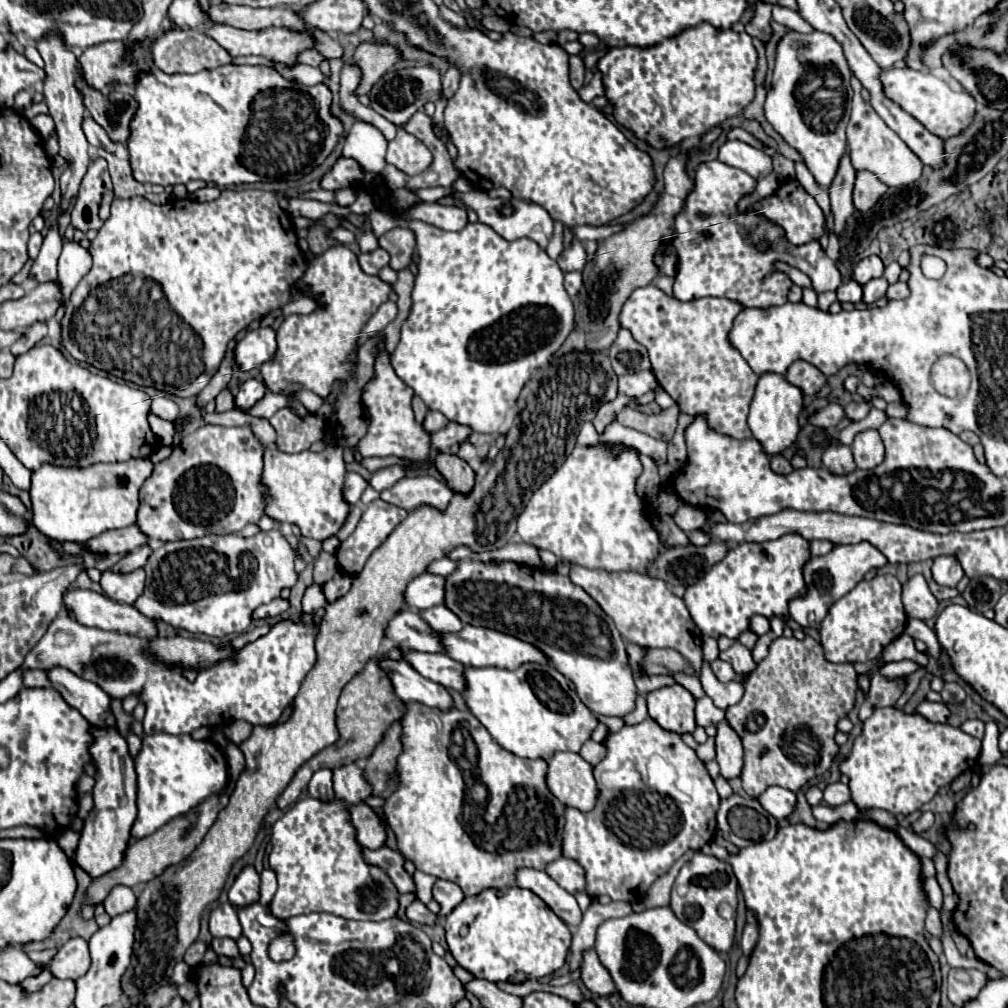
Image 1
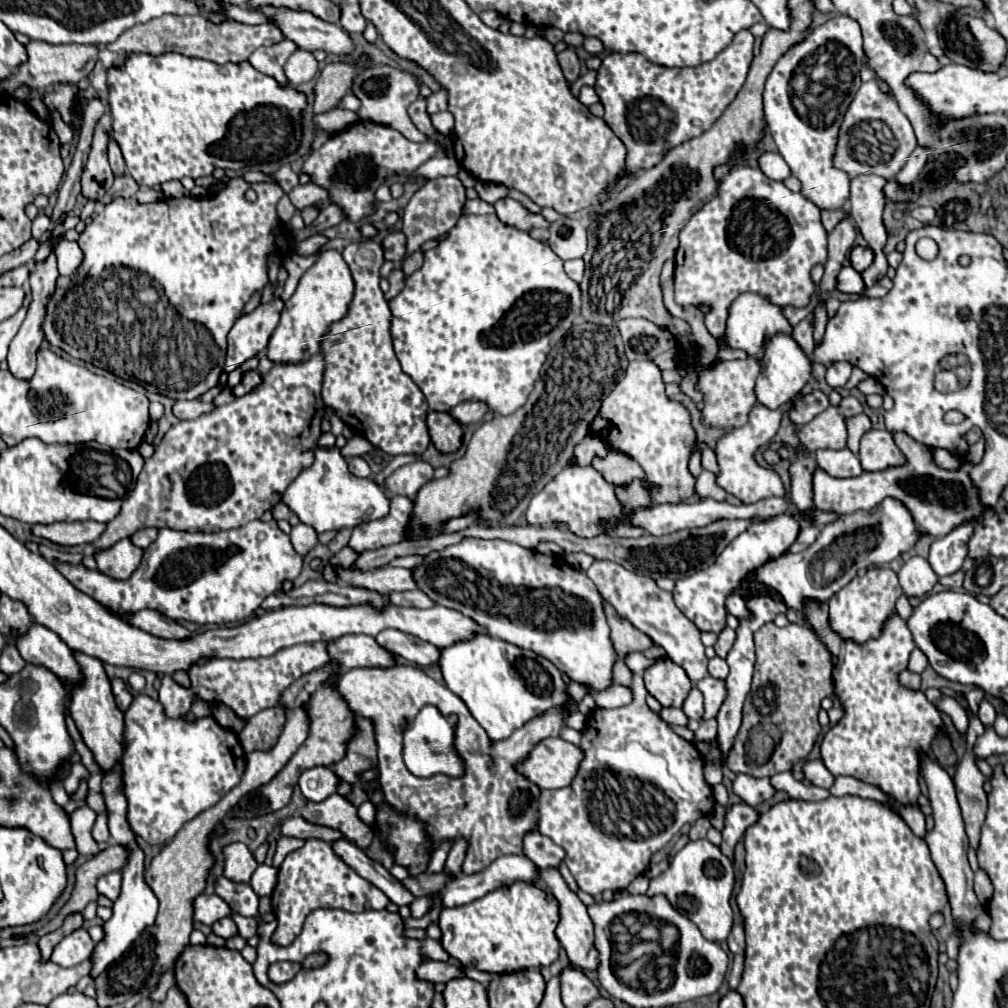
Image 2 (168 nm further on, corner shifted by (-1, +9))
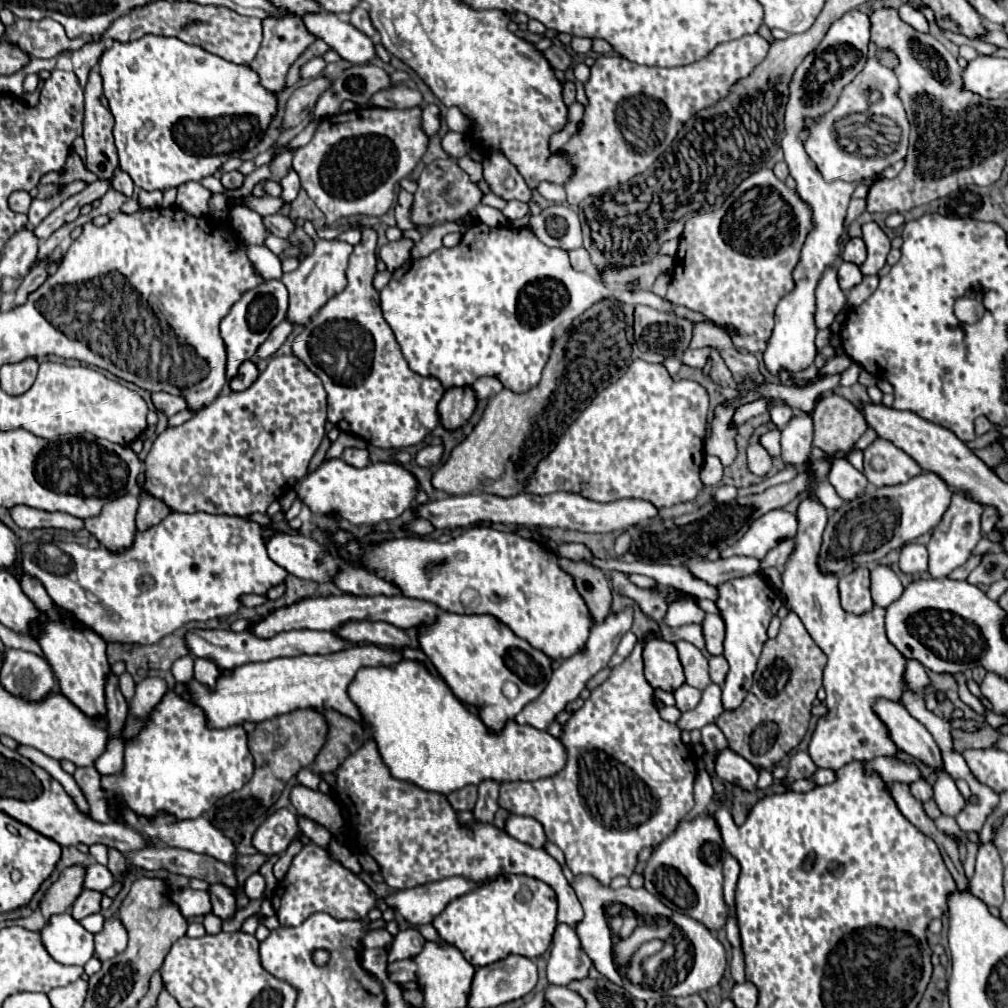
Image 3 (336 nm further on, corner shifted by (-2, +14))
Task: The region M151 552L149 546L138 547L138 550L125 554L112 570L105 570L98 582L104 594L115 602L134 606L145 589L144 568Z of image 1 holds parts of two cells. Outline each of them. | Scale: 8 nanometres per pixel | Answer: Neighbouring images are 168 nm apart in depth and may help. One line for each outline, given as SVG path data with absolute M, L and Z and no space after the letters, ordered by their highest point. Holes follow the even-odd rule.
M149 546L138 547L138 550L134 550L125 554L118 563L114 565L112 570L120 574L130 574L133 571L145 568L147 560L149 560L152 550Z
M144 568L133 571L130 574L120 574L115 570L105 570L100 580L98 583L101 584L102 590L108 598L118 603L134 606L135 601L143 595L146 573Z

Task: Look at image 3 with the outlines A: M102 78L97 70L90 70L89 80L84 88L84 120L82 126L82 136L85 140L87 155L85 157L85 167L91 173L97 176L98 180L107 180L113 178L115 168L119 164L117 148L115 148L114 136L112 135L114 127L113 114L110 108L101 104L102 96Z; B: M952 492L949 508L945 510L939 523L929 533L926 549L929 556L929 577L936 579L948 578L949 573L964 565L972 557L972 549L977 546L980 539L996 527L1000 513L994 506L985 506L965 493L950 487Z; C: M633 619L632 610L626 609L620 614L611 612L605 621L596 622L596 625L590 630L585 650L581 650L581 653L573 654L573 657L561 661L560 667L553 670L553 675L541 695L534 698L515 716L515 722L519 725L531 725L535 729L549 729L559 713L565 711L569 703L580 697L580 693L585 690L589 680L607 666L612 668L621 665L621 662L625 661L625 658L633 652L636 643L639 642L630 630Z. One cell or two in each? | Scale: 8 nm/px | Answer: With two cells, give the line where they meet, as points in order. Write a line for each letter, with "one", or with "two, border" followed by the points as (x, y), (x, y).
A: one
B: two, border (985, 506), (980, 520), (981, 531), (984, 534)
C: two, border (629, 629), (617, 643), (608, 661), (609, 665)

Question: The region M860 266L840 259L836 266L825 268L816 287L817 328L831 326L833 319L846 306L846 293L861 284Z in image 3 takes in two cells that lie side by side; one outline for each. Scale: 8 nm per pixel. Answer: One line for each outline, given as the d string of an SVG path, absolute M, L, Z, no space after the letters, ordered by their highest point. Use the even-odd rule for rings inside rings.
M840 261L837 264L837 276L839 287L845 293L861 284L863 275L861 274L860 266L850 263L848 261Z
M837 265L825 268L817 282L814 314L817 328L831 326L835 316L846 306L846 293L839 287L837 268Z

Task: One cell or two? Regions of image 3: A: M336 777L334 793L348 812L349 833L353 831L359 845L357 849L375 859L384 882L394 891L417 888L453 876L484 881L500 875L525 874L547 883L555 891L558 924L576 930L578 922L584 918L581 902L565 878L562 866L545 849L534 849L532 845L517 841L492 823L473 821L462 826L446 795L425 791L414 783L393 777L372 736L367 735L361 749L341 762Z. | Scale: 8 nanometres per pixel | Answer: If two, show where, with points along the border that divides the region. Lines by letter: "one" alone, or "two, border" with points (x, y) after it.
A: one

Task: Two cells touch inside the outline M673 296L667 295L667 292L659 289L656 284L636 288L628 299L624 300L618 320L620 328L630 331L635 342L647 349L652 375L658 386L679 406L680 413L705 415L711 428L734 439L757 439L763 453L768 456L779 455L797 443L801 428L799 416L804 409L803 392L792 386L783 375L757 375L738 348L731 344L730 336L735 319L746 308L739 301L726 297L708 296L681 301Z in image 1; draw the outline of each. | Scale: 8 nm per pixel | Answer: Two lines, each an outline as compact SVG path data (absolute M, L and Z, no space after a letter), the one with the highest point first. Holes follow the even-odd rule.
M656 284L634 289L620 308L618 316L620 328L630 331L635 342L647 349L652 375L658 386L671 396L674 404L679 406L680 413L692 416L705 415L711 428L734 439L752 438L748 414L760 376L751 370L738 348L731 344L730 338L735 319L746 308L739 301L726 297L708 296L681 301L673 296L667 295L667 292L659 289Z
M775 373L760 375L750 404L748 424L752 438L759 441L763 453L768 456L779 455L797 443L801 428L799 416L804 409L803 400L803 392L792 386L783 375Z

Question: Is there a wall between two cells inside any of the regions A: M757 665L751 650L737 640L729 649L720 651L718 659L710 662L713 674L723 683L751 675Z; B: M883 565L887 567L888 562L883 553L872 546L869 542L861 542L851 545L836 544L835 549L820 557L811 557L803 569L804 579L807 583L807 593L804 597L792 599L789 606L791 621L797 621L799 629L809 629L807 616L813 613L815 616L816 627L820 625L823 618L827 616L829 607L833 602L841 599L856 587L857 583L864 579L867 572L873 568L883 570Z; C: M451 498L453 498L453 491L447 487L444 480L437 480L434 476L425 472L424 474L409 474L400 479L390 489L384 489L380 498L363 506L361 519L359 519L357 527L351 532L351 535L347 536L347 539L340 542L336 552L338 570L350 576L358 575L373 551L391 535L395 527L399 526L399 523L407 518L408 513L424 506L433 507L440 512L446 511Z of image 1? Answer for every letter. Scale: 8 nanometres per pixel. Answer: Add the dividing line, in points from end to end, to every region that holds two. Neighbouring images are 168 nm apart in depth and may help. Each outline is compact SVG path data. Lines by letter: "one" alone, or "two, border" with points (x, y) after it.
A: two, border (718, 659), (726, 660), (739, 676)
B: one
C: two, border (380, 498), (400, 506), (408, 512)

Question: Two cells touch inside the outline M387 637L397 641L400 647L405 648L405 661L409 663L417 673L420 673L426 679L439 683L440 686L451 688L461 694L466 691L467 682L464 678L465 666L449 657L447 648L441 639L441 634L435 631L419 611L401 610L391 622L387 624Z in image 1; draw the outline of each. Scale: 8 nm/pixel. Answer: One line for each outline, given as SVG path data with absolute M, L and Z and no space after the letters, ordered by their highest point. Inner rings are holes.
M408 609L399 611L399 614L387 624L387 637L397 641L397 644L405 650L447 653L441 634L421 617L419 611Z
M405 650L404 660L417 673L420 673L432 682L439 683L440 686L449 687L461 694L463 694L463 691L466 691L465 666L447 654Z

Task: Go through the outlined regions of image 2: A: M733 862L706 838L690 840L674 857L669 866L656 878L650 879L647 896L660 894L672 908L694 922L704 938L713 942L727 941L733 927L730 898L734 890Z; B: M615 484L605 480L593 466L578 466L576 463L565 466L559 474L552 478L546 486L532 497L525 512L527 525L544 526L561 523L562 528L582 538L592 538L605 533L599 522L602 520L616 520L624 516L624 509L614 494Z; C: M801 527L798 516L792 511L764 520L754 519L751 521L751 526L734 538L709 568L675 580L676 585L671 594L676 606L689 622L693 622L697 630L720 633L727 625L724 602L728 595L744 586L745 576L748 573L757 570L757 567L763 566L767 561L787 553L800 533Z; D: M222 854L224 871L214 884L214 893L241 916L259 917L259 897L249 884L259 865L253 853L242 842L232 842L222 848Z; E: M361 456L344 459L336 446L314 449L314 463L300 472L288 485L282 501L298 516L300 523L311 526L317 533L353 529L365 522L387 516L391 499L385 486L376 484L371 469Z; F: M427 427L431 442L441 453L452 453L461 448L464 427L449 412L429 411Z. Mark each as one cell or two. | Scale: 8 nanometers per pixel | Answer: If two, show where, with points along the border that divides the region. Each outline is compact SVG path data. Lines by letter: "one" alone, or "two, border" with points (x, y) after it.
A: one
B: one
C: one
D: two, border (222, 875), (234, 881), (248, 883)
E: two, border (347, 459), (347, 468), (352, 473), (360, 477), (370, 477)
F: one

